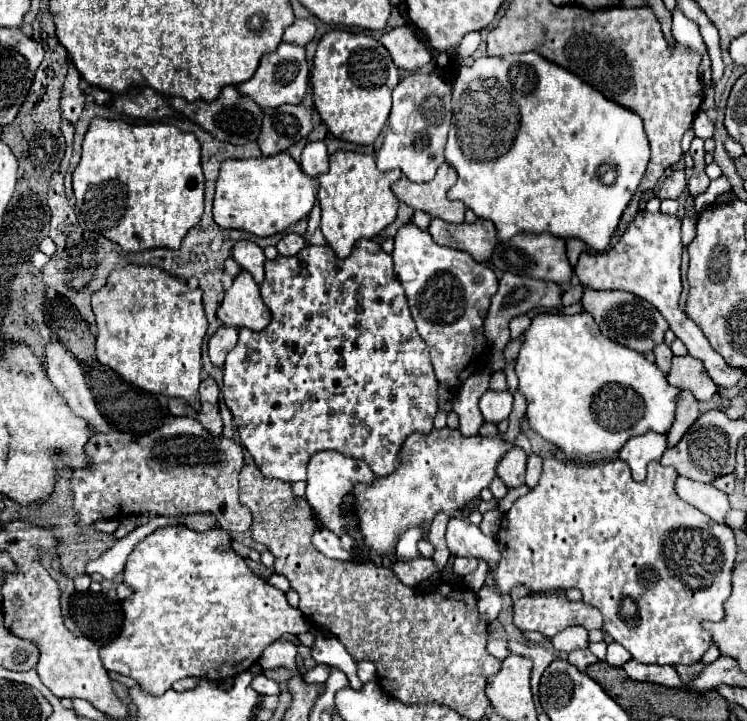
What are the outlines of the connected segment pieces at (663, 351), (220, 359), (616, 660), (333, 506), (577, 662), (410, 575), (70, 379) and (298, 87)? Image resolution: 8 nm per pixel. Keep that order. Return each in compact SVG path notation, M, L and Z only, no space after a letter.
M661 342L661 344L657 344L657 348L653 348L653 354L655 354L655 364L659 366L659 370L663 374L667 374L671 368L671 358L673 358L671 348L665 342Z
M221 326L211 338L209 338L209 358L215 366L223 366L225 356L235 348L237 344L237 328Z
M609 644L607 646L607 664L611 664L611 666L617 666L617 668L621 668L625 662L629 662L631 660L631 654L621 646L621 644Z
M327 450L327 452L319 452L317 456L311 458L309 466L307 466L307 502L309 506L313 508L319 524L323 528L329 528L335 536L343 536L347 532L347 526L345 526L345 518L343 518L343 512L341 512L341 504L343 504L343 498L347 494L351 494L351 490L357 486L357 484L371 484L375 480L373 472L369 470L369 466L363 462L363 460L353 460L351 456L341 456L333 450Z
M579 648L579 650L573 650L573 652L569 652L569 658L567 658L577 670L585 670L587 666L591 666L591 664L595 664L597 662L597 658L589 652L589 648Z
M413 558L413 560L397 560L393 564L393 574L405 584L405 586L417 586L423 580L429 580L439 568L431 558Z
M51 336L51 342L47 344L45 352L49 380L57 390L61 390L69 408L77 416L89 420L95 432L109 432L109 424L95 406L95 398L91 396L83 368L77 362L77 358L55 336Z
M281 42L275 52L269 52L261 58L257 72L251 80L237 86L237 90L249 98L253 98L261 108L277 108L281 104L301 104L307 92L309 80L309 64L305 56L305 48L289 42Z

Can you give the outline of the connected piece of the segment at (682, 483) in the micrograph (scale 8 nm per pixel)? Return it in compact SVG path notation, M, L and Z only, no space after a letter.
M679 476L675 480L675 492L677 492L677 496L681 496L681 500L685 500L693 508L701 510L703 514L707 514L711 520L715 520L719 524L723 524L725 512L731 508L727 494L723 494L721 490L717 490L711 484L693 482L689 478Z

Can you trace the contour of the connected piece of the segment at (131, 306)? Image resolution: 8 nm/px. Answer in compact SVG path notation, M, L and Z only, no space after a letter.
M125 266L119 270L113 270L107 278L107 284L93 294L93 314L97 318L97 360L105 366L109 366L111 370L115 370L123 380L135 384L137 388L145 390L145 392L153 392L153 394L165 394L165 396L177 396L187 400L195 410L199 410L199 382L201 382L201 344L207 332L207 318L203 312L203 302L201 302L201 290L199 288L189 288L185 282L177 280L171 274L165 274L161 268L145 268L145 266Z

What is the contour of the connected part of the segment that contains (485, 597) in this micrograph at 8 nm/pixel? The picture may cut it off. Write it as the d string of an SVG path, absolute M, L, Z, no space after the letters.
M483 586L479 592L477 592L477 598L479 598L479 612L489 618L489 622L495 622L497 614L501 612L501 604L503 604L503 598L499 592L495 592L493 588L489 586Z

